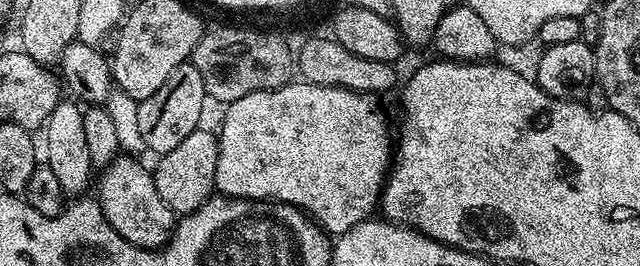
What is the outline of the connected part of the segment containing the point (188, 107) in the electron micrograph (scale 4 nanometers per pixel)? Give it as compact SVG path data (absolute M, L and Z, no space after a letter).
M191 61L178 65L178 69L174 69L174 73L166 77L166 82L159 87L158 93L139 100L138 129L142 132L145 148L149 152L152 150L153 156L156 157L170 153L170 149L177 147L184 138L190 137L190 133L194 133L201 126L200 118L204 115L204 103L206 104L206 96L202 85L202 73L198 73L198 69Z

